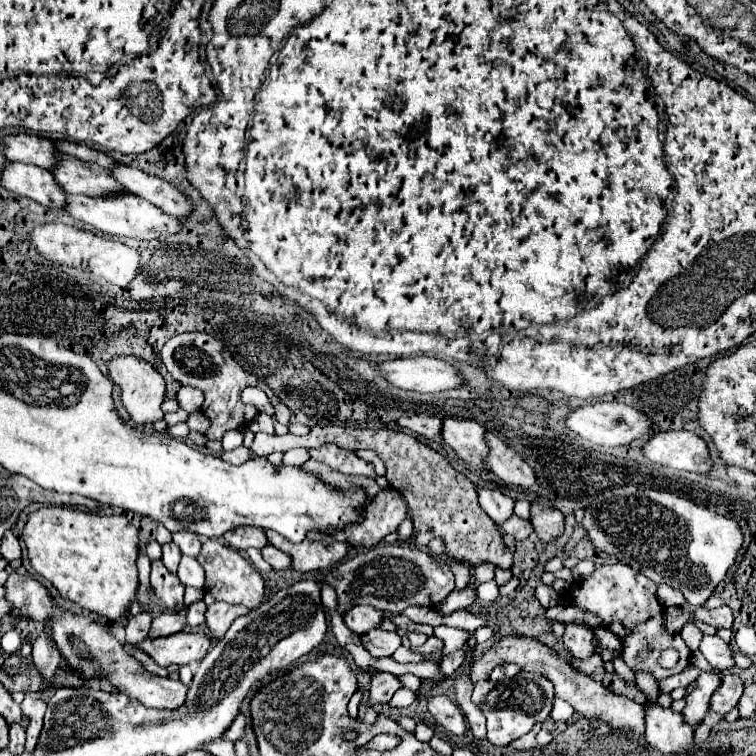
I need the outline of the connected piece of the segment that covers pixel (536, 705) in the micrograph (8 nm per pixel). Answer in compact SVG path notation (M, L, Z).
M519 672L515 678L503 680L503 682L477 682L475 690L473 690L473 702L481 708L481 712L487 718L487 740L495 746L507 746L509 742L513 742L515 738L527 734L535 722L543 722L553 706L553 684L533 672Z

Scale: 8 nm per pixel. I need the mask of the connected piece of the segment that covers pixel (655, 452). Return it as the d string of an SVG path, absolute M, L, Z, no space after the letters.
M685 430L653 434L643 444L643 456L647 456L655 464L671 466L677 470L703 474L711 468L709 452L703 438Z

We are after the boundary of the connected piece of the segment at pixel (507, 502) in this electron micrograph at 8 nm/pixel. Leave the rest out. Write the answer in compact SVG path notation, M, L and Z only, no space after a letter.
M479 490L479 504L483 508L483 512L499 526L505 520L509 520L513 516L513 498L501 494L499 490Z

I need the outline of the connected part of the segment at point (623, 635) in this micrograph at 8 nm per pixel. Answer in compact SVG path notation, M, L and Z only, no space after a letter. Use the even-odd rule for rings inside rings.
M605 564L597 568L587 580L577 582L569 592L569 604L577 606L585 612L591 612L599 616L601 628L613 632L621 644L623 644L623 660L633 672L649 672L655 680L669 678L673 674L679 674L687 666L687 658L691 656L691 648L683 642L679 632L669 632L665 626L665 608L657 600L657 584L649 580L643 574L635 574L627 564ZM645 646L653 646L653 654L645 662L637 662L637 652ZM673 648L679 652L679 662L675 668L663 668L659 664L659 656L663 650Z

